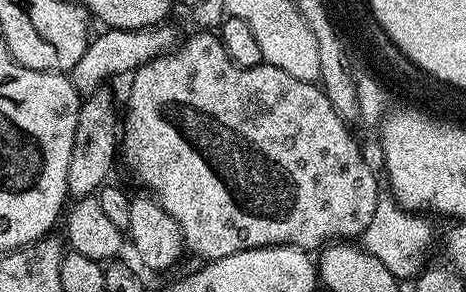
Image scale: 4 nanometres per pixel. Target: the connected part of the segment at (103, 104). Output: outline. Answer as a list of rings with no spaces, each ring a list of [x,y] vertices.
[[[109,88],[97,89],[89,94],[78,106],[76,139],[72,147],[72,159],[68,159],[67,194],[81,199],[94,194],[111,180],[114,156],[120,153],[120,117],[114,114],[114,97]]]

